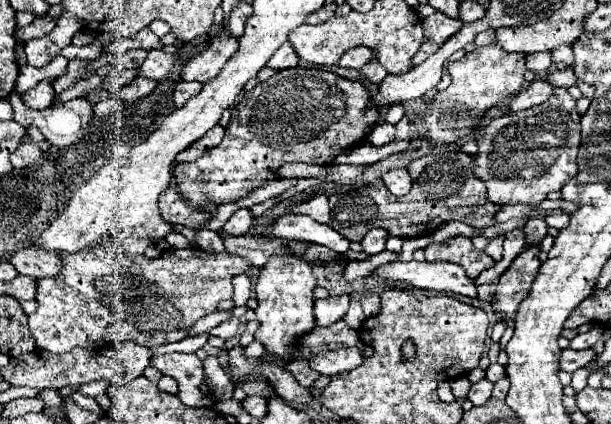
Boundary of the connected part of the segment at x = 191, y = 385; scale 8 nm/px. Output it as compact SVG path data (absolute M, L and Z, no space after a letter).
M167 353L151 357L151 365L159 369L163 375L173 377L179 383L177 397L183 405L189 407L207 407L209 399L199 391L199 383L203 381L203 363L191 353Z

